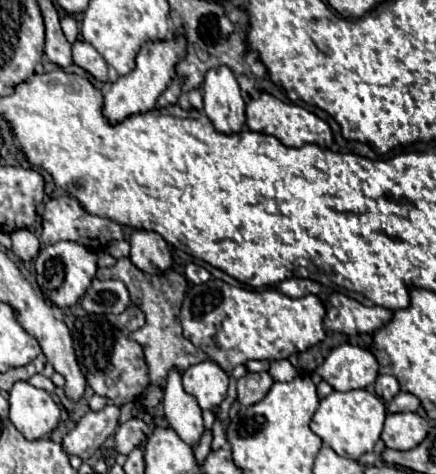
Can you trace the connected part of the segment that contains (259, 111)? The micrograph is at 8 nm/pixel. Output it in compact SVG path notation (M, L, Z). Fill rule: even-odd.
M265 91L257 99L251 99L245 105L245 117L247 117L245 123L247 123L249 129L273 135L287 147L301 147L305 143L317 143L321 147L331 147L331 143L333 143L331 127L323 119L319 119L315 113L307 111L301 105L283 103L277 97L273 97L271 93L265 93Z

